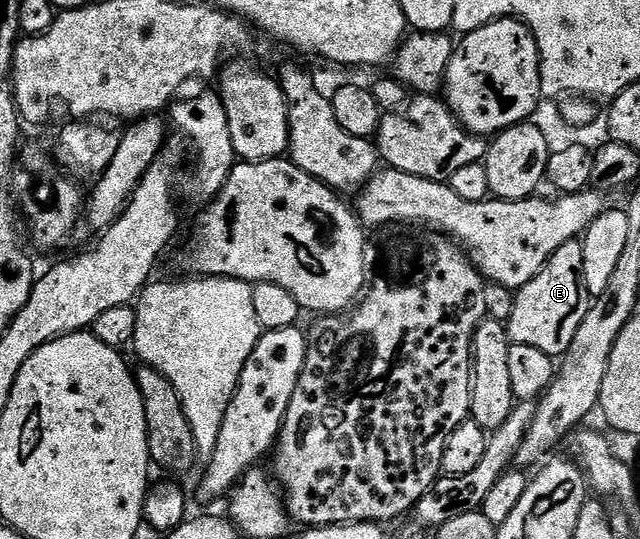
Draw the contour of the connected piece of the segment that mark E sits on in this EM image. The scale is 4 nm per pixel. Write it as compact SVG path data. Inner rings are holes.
M579 238L565 242L565 246L548 258L547 265L531 279L531 283L514 293L515 305L511 308L511 317L505 320L507 337L512 344L533 346L553 358L567 355L593 303L585 286L584 270L583 241Z

